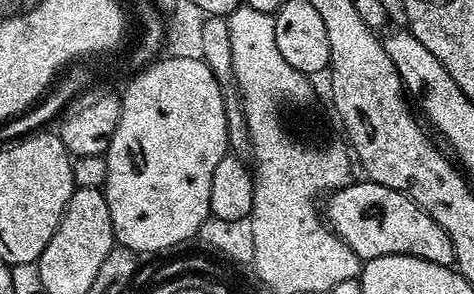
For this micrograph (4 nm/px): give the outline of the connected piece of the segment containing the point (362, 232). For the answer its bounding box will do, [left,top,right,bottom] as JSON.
[326,180,456,267]

